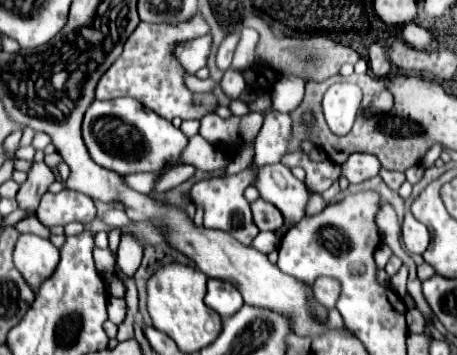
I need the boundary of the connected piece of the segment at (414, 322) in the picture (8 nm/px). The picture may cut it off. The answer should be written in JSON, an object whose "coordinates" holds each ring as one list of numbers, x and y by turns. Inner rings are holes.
{"coordinates":[[417,309,408,310,406,313,407,329,411,333,423,333,425,330,425,320]]}

